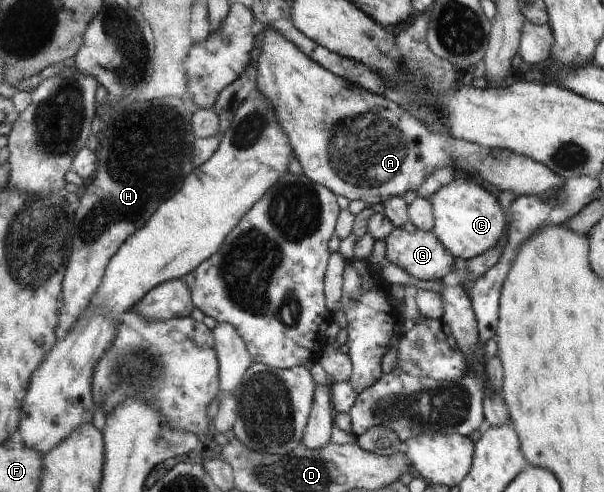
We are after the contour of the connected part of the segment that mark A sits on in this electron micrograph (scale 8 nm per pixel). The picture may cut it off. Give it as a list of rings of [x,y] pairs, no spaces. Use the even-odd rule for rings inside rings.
[[[256,25],[255,28],[255,38],[258,36],[261,43],[261,54],[256,64],[255,88],[270,104],[275,104],[277,122],[289,137],[289,144],[304,176],[335,195],[344,196],[350,201],[361,200],[367,206],[378,208],[388,199],[401,197],[409,190],[417,190],[435,170],[447,166],[459,168],[459,171],[469,176],[479,175],[499,191],[510,191],[516,196],[532,195],[550,199],[565,187],[563,178],[531,157],[507,150],[489,150],[483,145],[455,139],[453,136],[443,137],[438,133],[431,133],[427,126],[411,117],[394,101],[378,96],[377,93],[366,92],[310,60],[297,45],[271,26],[265,28]]]

